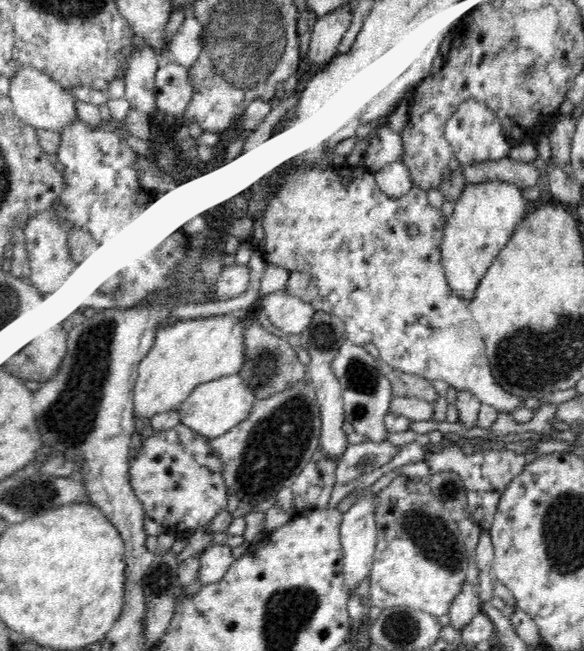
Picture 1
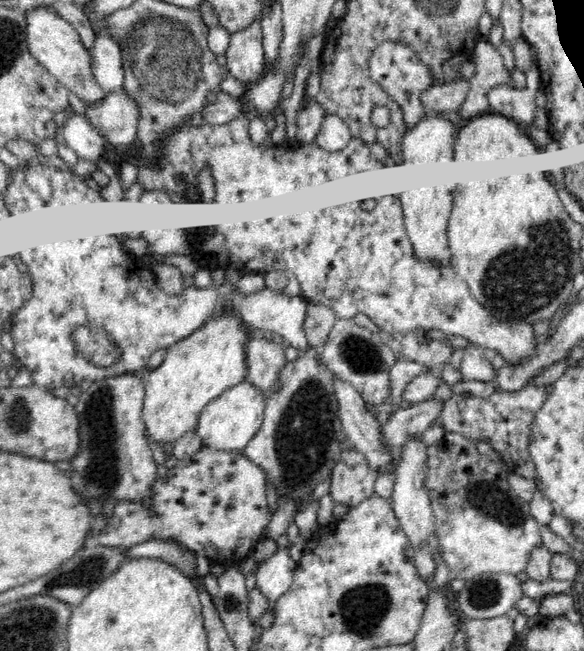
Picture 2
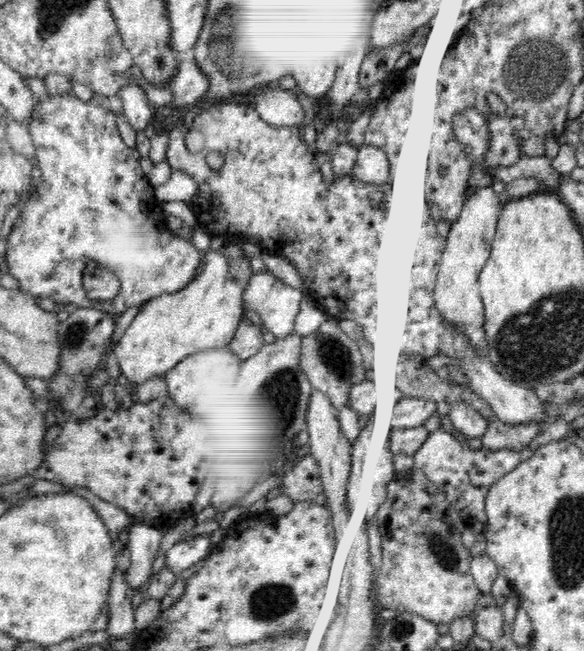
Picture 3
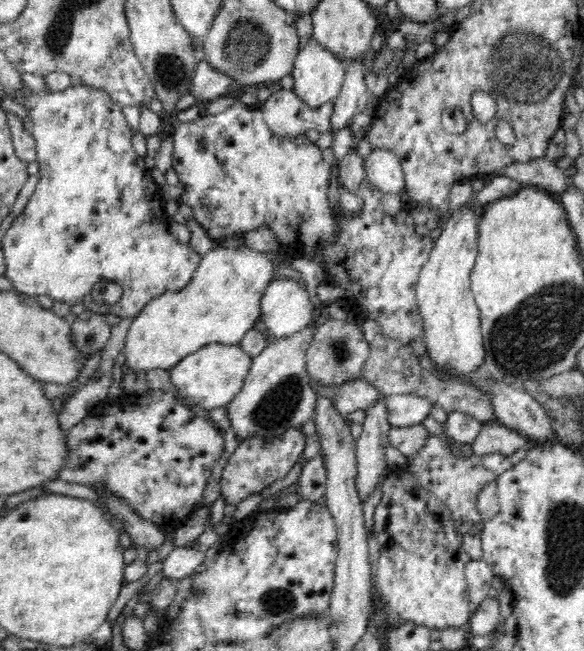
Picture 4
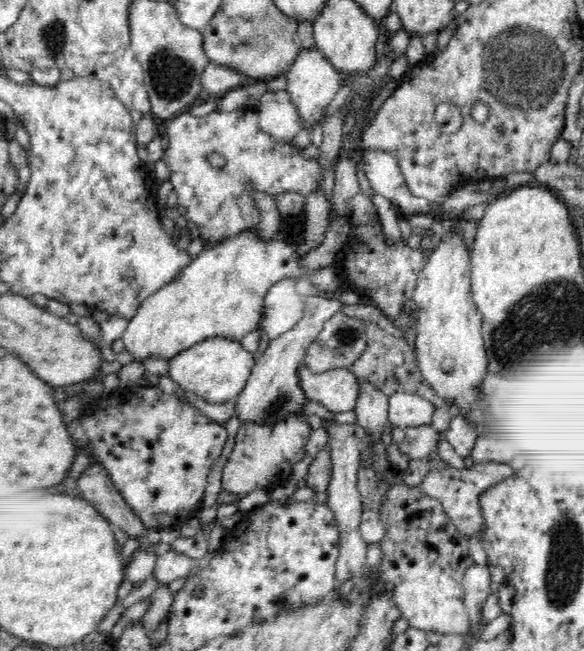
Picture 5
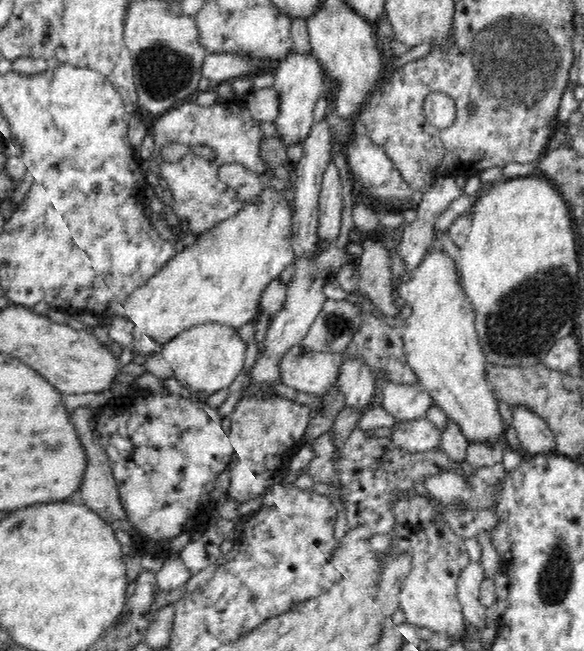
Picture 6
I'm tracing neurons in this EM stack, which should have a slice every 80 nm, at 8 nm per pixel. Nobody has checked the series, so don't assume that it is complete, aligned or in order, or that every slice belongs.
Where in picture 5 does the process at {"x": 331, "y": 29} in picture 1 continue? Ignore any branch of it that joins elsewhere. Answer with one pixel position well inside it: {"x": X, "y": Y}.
{"x": 312, "y": 83}

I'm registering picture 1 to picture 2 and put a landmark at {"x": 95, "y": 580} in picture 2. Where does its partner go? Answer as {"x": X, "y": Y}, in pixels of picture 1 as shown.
{"x": 31, "y": 508}

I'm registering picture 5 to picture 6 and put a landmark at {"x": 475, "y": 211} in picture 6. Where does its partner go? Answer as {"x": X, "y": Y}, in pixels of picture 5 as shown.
{"x": 482, "y": 219}

